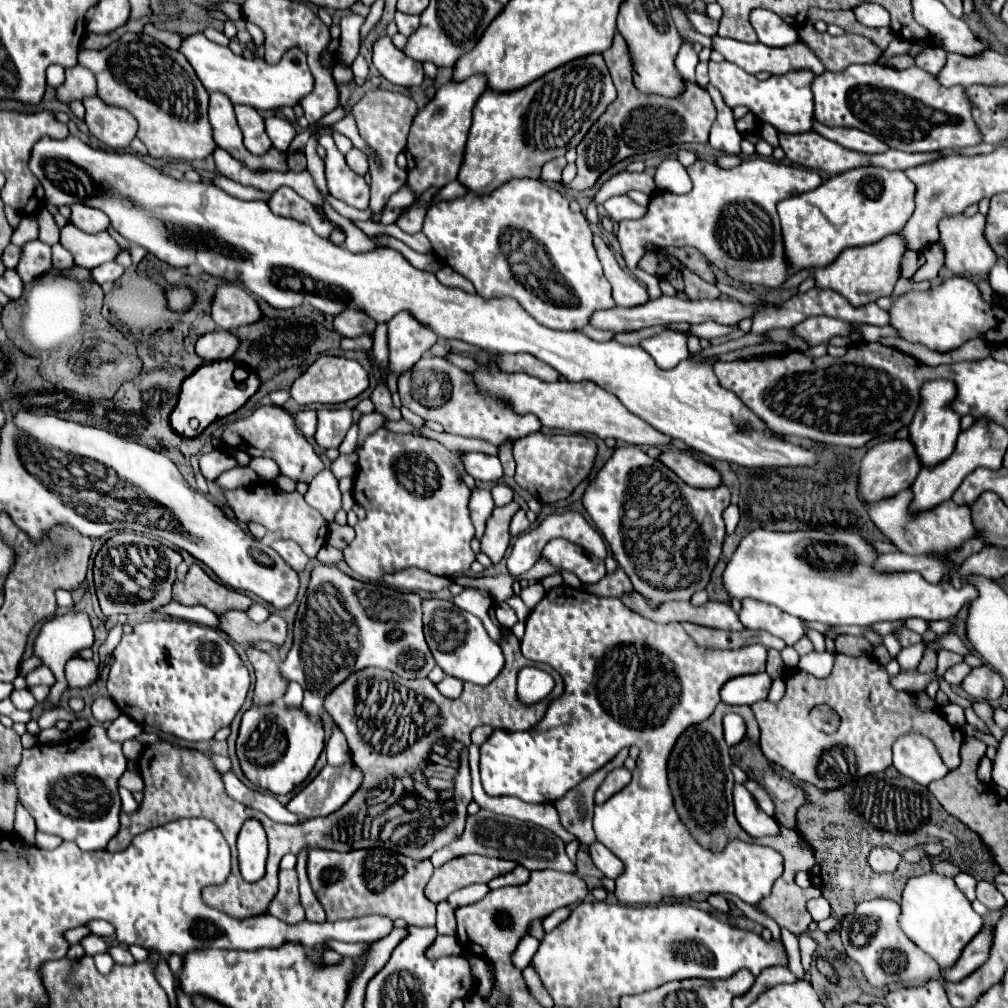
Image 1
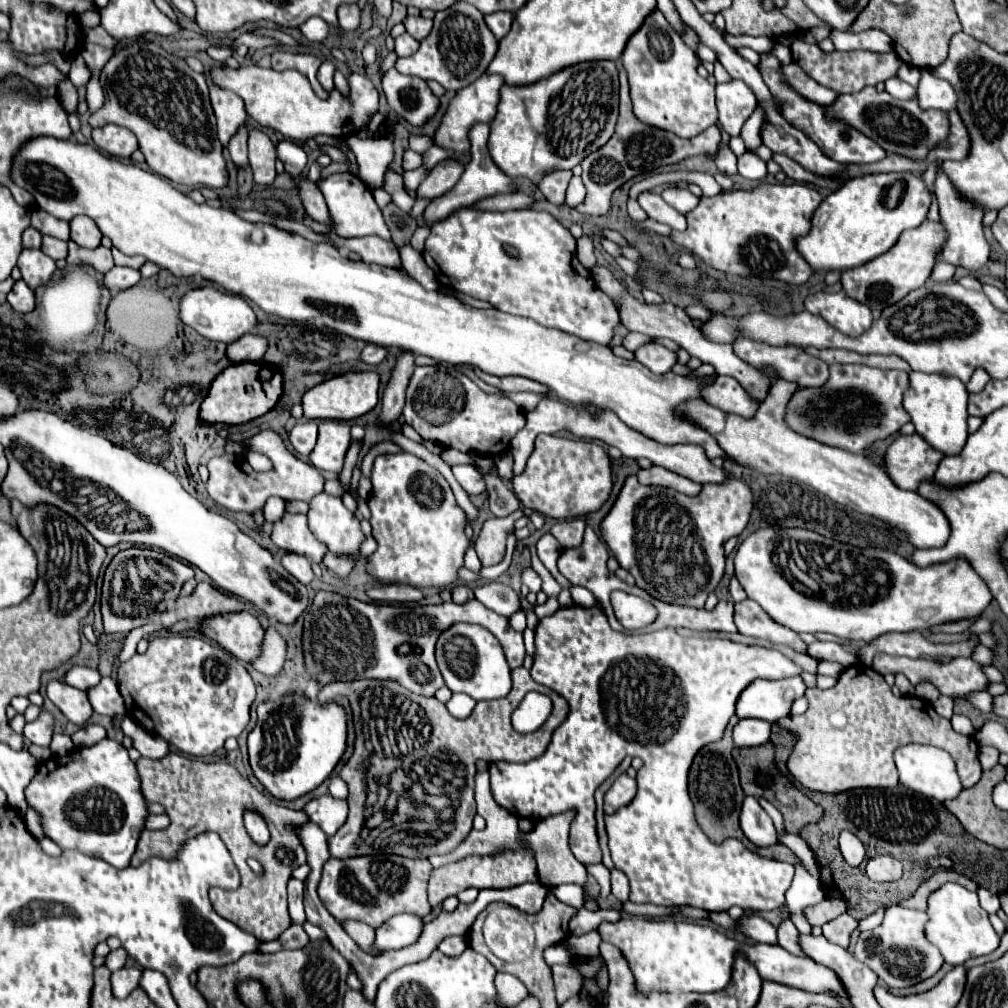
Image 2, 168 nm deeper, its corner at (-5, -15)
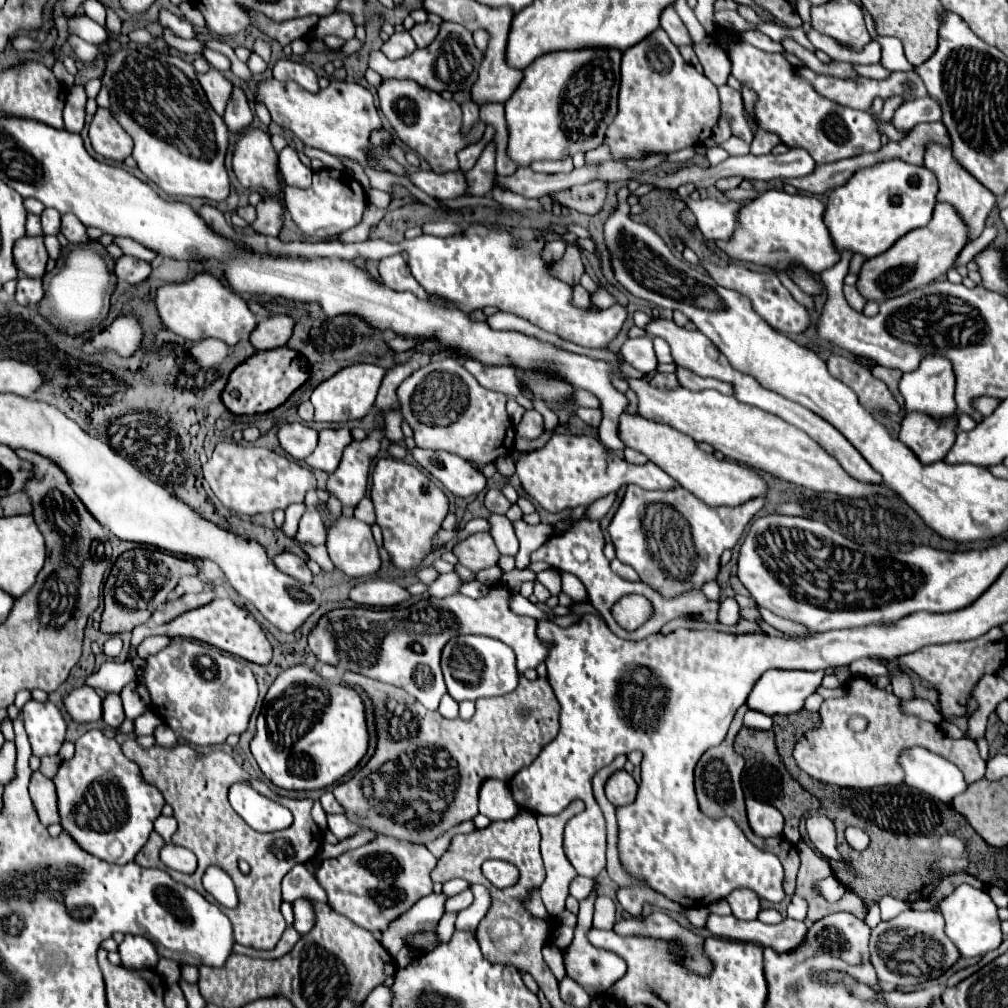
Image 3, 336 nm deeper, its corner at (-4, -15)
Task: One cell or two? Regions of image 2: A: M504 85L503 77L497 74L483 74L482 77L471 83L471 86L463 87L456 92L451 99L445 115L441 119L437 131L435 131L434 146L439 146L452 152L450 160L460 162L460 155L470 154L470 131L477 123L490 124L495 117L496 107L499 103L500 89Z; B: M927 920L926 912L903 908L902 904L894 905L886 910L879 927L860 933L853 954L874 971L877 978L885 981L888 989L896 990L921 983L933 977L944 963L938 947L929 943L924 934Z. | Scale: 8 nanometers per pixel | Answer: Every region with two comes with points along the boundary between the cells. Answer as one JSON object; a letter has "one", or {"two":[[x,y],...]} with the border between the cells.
{"A":"one","B":"one"}

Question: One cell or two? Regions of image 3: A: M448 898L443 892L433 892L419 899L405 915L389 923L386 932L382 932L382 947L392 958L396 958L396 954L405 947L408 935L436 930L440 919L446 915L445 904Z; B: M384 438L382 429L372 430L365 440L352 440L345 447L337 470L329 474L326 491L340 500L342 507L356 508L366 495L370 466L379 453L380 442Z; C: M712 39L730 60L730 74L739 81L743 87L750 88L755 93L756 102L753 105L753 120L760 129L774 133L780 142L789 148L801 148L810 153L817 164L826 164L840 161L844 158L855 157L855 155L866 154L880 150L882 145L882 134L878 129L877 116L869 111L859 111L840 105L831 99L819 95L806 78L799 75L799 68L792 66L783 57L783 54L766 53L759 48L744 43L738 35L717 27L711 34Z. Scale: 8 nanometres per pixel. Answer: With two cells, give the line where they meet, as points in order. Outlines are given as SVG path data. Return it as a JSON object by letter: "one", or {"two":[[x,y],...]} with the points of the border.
{"A":"one","B":"one","C":"one"}

